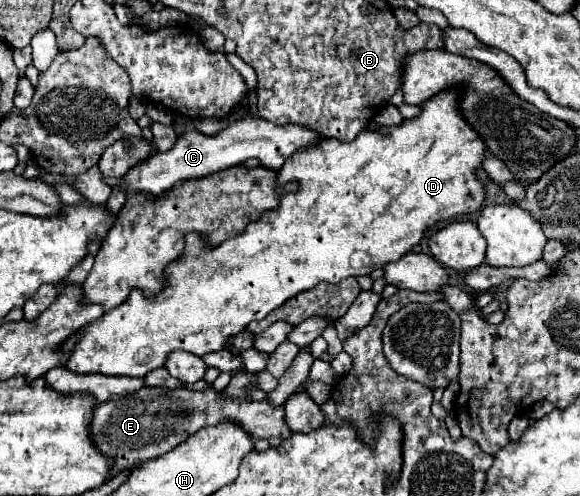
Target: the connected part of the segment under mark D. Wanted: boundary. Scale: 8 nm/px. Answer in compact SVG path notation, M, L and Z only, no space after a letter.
M441 92L441 96L435 96L433 100L429 100L429 104L421 106L419 116L405 118L399 126L387 126L387 128L383 128L383 134L379 130L363 128L357 134L357 140L353 140L349 144L345 144L341 140L325 138L325 140L321 140L321 144L317 144L317 148L303 148L301 152L297 152L297 156L293 156L293 158L289 156L289 160L277 172L277 180L303 180L303 184L299 186L297 192L285 194L281 198L281 204L279 204L277 210L269 210L259 220L249 222L243 232L239 232L237 236L225 240L217 248L205 248L197 234L189 234L187 240L185 240L183 254L177 258L177 262L169 264L169 268L167 268L167 286L153 298L145 298L141 290L133 290L129 294L129 298L117 310L103 314L95 324L89 324L83 332L79 332L79 336L71 336L69 342L63 346L67 352L71 352L71 358L65 364L65 368L69 368L71 372L77 372L77 374L145 376L147 372L151 372L155 368L161 368L165 364L165 360L167 360L167 354L173 352L173 350L185 350L185 352L197 354L197 356L205 356L209 352L219 352L219 350L227 348L229 338L233 338L241 330L245 330L245 326L249 322L263 320L271 310L279 308L285 300L293 298L295 294L305 292L305 290L317 286L319 282L337 284L337 282L341 282L343 278L349 278L349 276L370 275L373 270L381 268L385 262L399 260L403 254L407 254L415 244L419 244L423 240L425 232L431 226L435 226L437 222L453 220L455 216L465 216L465 214L471 214L471 212L479 210L483 206L483 200L485 200L485 184L477 178L477 168L483 166L485 156L487 156L485 142L481 140L481 136L477 136L477 132L473 132L473 128L469 128L469 124L465 124L465 120L461 120L457 92Z

